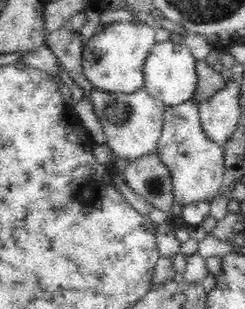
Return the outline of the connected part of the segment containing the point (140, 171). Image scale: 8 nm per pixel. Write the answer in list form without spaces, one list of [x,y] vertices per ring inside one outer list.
[[[158,151],[131,161],[123,178],[152,208],[171,214],[176,202],[172,172]]]

